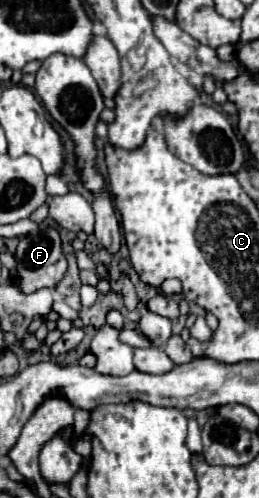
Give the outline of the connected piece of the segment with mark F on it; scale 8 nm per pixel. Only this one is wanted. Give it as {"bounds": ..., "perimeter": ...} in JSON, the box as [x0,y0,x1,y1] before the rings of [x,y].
{"bounds":[16,226,66,292],"perimeter":[[[44,226],[40,232],[32,232],[20,238],[16,248],[18,260],[18,288],[22,292],[36,292],[40,288],[54,288],[66,272],[66,256],[62,252],[62,240],[54,226]]]}

